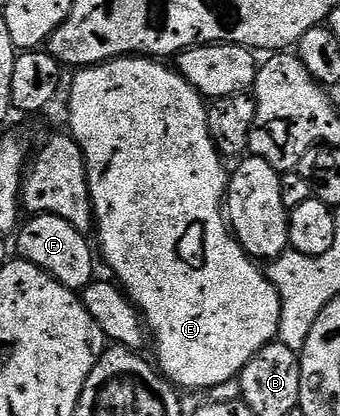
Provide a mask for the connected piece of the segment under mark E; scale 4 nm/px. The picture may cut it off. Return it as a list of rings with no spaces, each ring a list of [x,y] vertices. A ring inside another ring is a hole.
[[[129,56],[127,58],[114,58],[110,62],[102,62],[98,66],[85,66],[77,69],[76,74],[72,78],[72,91],[68,94],[68,126],[73,140],[82,148],[84,159],[86,160],[86,168],[88,169],[88,187],[90,188],[90,196],[92,197],[92,213],[94,215],[94,234],[100,237],[100,246],[98,242],[98,250],[104,253],[104,258],[108,261],[110,269],[116,273],[115,281],[122,287],[125,295],[130,299],[133,306],[142,315],[142,321],[150,331],[150,338],[156,341],[156,358],[158,369],[173,386],[184,390],[212,390],[215,386],[224,386],[228,381],[239,379],[240,373],[246,368],[246,364],[250,364],[250,360],[256,353],[262,349],[266,344],[277,341],[280,333],[280,317],[282,316],[282,306],[280,304],[280,297],[274,288],[267,273],[249,256],[248,253],[240,247],[240,241],[237,240],[235,234],[230,232],[230,227],[226,221],[226,195],[228,193],[228,179],[230,177],[229,167],[224,167],[225,159],[222,157],[219,150],[216,149],[214,140],[210,136],[210,128],[208,127],[208,106],[205,99],[200,93],[194,89],[187,80],[185,80],[179,70],[173,68],[171,65],[165,64],[163,61],[149,58],[147,56]]]

